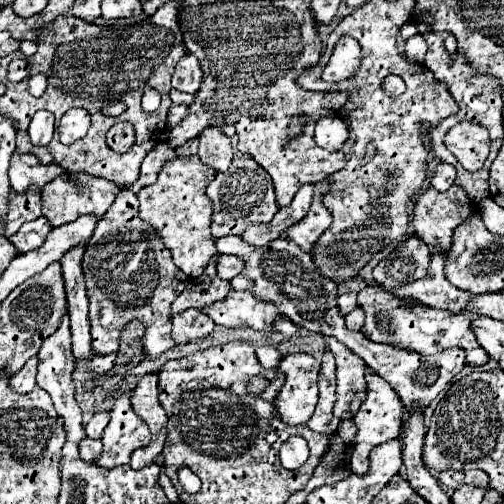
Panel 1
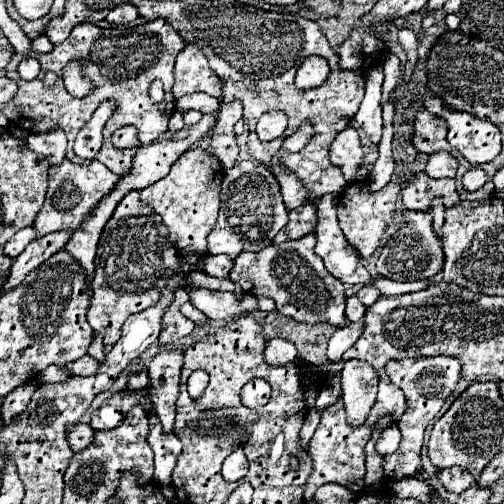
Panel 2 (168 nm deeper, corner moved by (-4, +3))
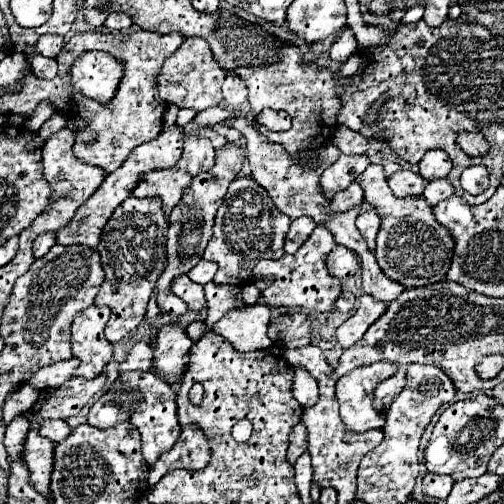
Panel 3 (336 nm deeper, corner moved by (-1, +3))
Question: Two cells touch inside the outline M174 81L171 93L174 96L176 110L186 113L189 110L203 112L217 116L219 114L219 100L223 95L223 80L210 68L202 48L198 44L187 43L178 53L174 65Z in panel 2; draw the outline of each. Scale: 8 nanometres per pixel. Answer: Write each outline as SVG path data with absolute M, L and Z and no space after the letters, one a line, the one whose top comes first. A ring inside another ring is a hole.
M187 43L178 53L173 74L171 93L174 99L194 93L203 93L218 101L222 99L223 80L210 68L209 61L198 44Z
M194 93L175 99L176 110L186 113L189 110L203 112L217 116L219 114L219 101L217 98L210 97L203 93Z

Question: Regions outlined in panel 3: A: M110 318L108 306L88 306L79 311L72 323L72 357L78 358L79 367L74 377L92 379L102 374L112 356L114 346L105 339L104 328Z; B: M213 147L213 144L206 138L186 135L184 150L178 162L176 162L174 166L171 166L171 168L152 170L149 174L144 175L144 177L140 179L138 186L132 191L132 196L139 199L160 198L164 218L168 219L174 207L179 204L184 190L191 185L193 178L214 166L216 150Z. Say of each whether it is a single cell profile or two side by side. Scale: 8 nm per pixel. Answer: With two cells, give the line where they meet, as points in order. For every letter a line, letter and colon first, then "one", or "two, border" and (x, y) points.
A: one
B: one

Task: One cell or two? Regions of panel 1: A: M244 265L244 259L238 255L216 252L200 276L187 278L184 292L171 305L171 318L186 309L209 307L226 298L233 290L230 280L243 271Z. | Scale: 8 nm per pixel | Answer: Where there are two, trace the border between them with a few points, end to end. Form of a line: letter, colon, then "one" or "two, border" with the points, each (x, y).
A: two, border (221, 254), (216, 261), (216, 272), (229, 282)

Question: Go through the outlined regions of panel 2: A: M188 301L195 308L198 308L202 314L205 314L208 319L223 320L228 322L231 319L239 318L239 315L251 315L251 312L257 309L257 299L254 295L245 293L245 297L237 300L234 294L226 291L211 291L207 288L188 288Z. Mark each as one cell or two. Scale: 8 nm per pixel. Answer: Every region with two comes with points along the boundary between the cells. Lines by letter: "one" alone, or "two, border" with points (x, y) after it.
A: one

